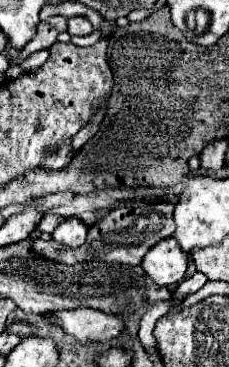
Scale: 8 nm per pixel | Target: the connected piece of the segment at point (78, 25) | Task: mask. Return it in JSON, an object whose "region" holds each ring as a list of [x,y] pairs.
{"region":[[[74,16],[68,20],[68,32],[72,36],[86,36],[90,34],[94,28],[92,28],[92,22],[86,18],[86,16]]]}

